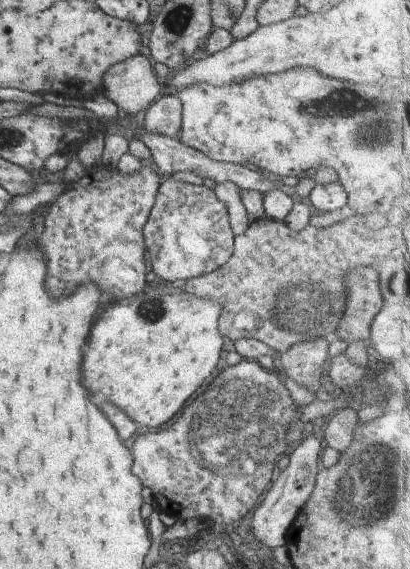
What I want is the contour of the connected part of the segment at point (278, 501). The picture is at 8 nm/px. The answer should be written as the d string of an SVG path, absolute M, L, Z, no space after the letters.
M319 434L309 436L301 443L296 443L290 452L289 465L280 471L277 481L267 491L266 497L259 504L251 522L251 533L257 541L261 541L265 547L278 548L286 545L285 533L289 533L293 521L297 519L301 508L314 492L316 477L319 470L319 455L322 452L322 438Z

